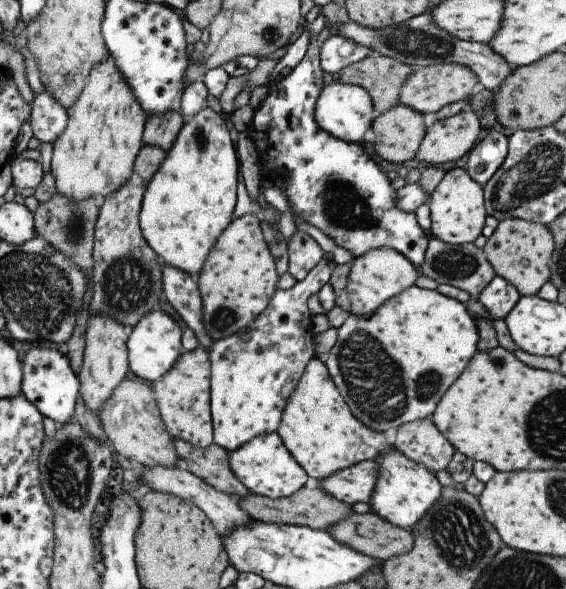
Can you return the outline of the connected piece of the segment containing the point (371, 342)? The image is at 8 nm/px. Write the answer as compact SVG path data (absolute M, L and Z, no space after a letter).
M412 284L382 302L366 317L349 317L337 328L337 337L323 357L323 363L348 410L368 430L382 432L401 424L426 419L440 397L459 377L470 357L478 350L479 336L474 318L461 302Z

